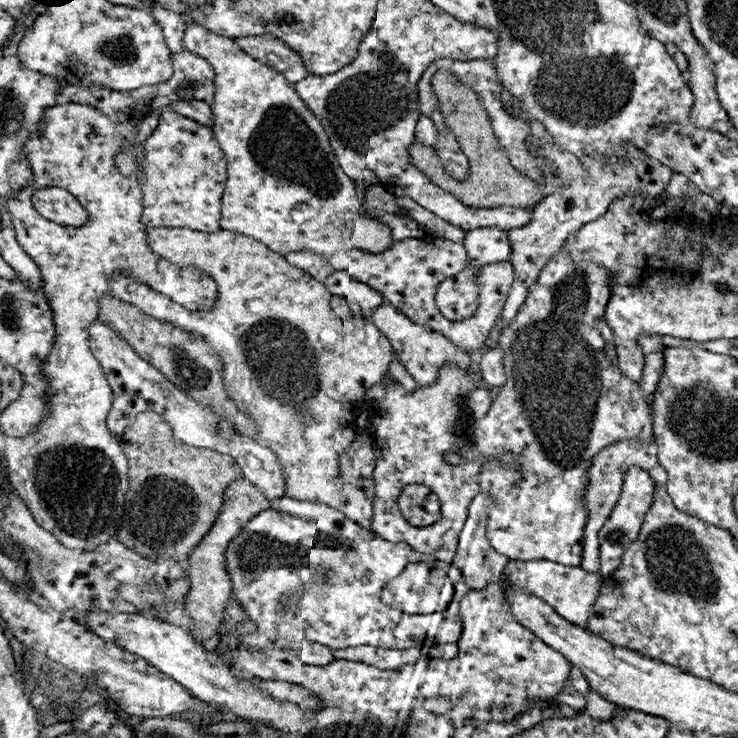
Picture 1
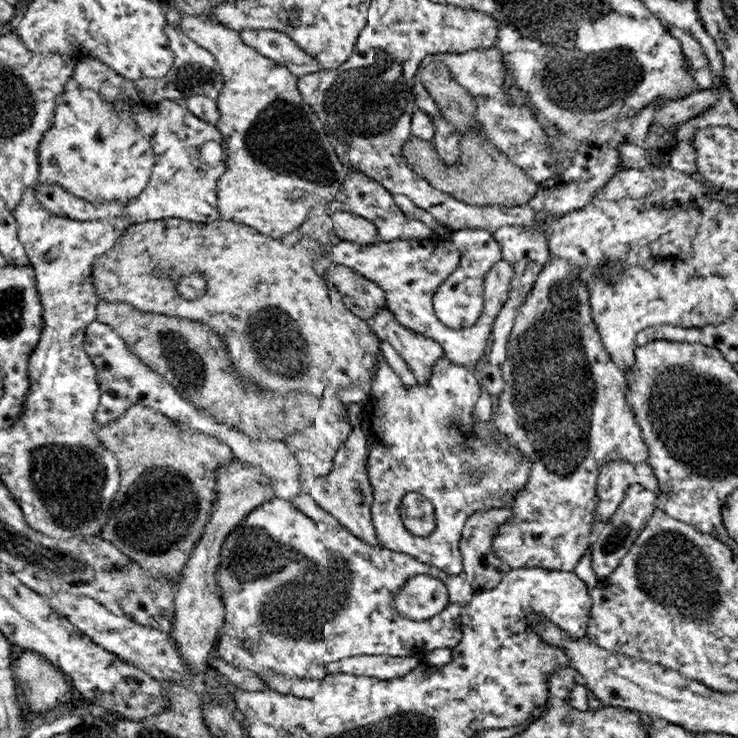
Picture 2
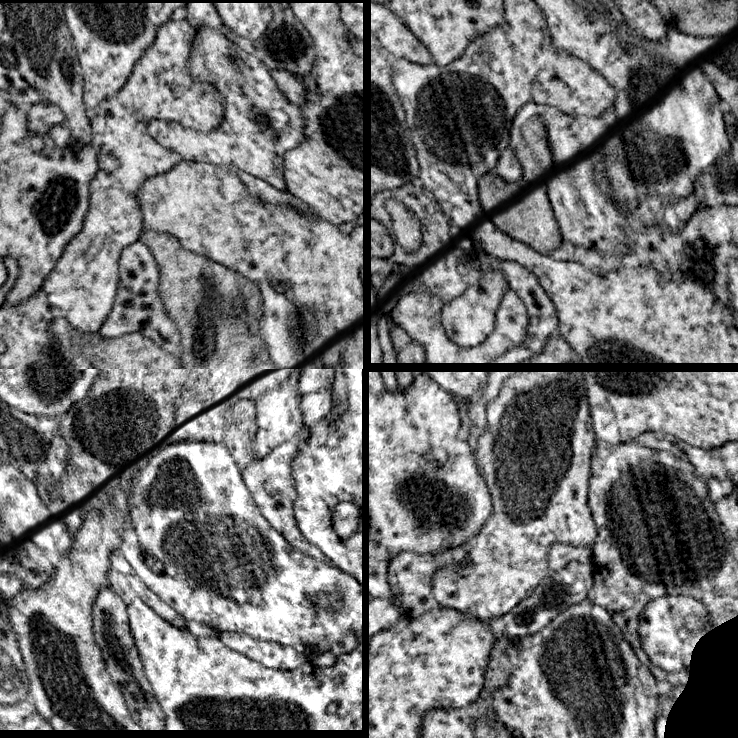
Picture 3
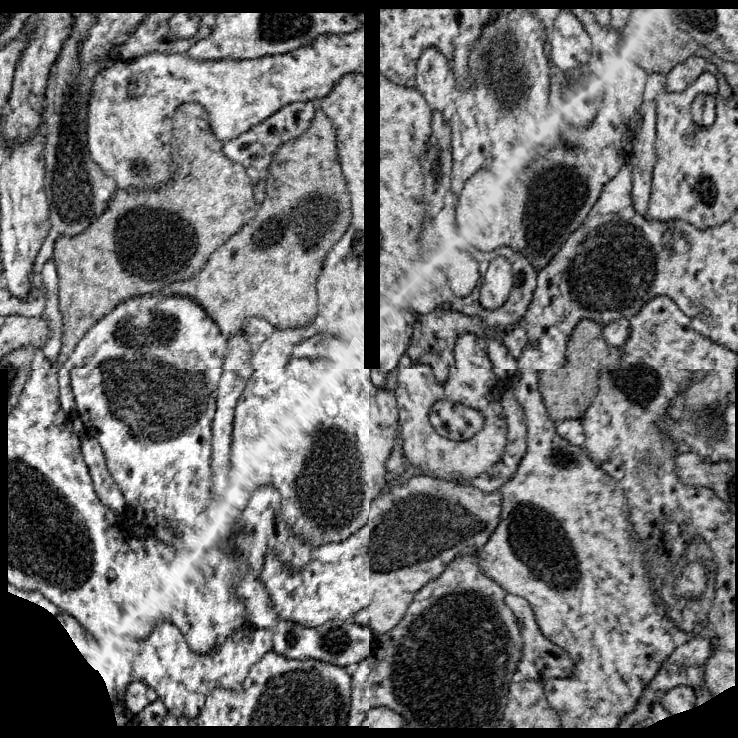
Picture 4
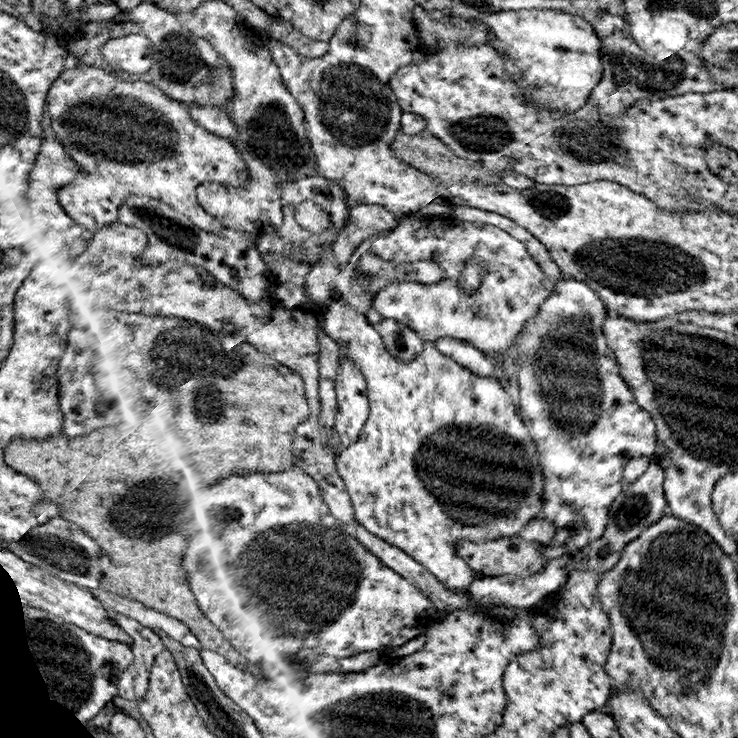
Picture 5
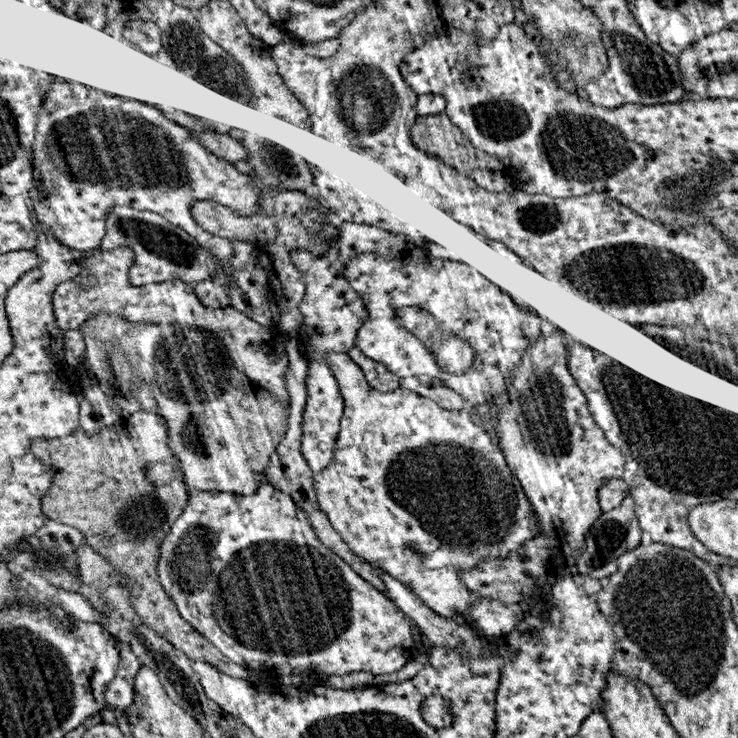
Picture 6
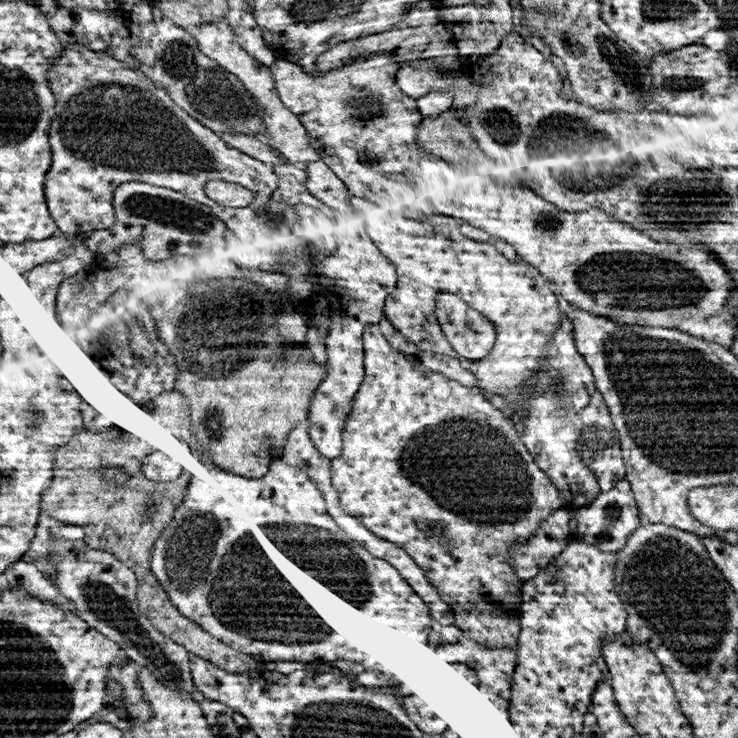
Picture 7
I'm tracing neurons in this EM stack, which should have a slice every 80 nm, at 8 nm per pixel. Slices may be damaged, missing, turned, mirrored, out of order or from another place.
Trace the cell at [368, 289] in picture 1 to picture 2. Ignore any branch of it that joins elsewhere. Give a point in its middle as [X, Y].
[365, 297]

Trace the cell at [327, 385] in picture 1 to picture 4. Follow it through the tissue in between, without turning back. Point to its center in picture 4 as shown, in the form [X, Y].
[385, 268]

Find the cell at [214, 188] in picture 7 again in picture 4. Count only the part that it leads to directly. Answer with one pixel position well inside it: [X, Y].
[538, 213]

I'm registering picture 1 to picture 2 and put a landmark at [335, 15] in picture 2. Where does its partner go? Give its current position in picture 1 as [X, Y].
[333, 18]

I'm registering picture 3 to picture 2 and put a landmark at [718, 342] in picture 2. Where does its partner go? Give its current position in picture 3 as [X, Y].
[708, 470]

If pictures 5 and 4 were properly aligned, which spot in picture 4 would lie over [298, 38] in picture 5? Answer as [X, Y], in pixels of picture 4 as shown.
[644, 180]

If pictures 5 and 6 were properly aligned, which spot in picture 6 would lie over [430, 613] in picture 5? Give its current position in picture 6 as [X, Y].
[426, 636]

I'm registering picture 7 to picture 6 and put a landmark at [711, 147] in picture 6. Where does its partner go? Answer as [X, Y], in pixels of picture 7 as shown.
[709, 155]

